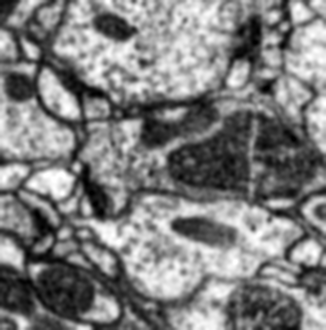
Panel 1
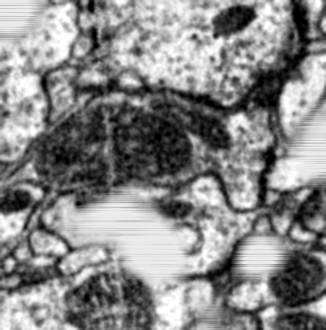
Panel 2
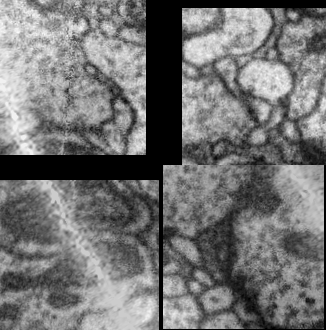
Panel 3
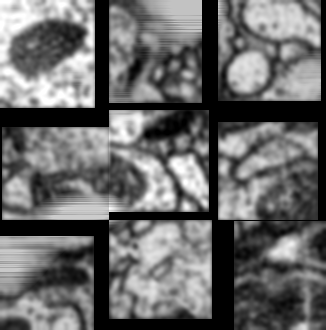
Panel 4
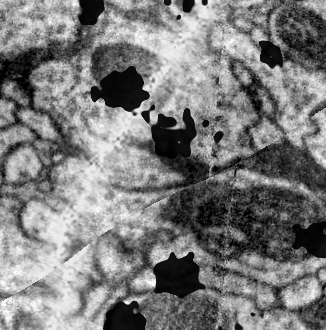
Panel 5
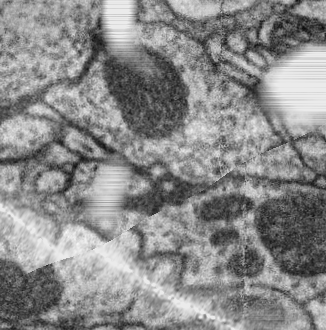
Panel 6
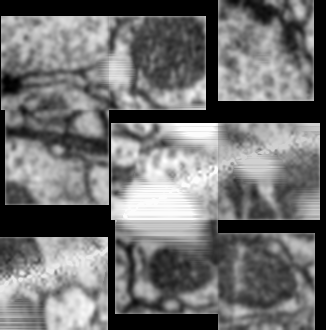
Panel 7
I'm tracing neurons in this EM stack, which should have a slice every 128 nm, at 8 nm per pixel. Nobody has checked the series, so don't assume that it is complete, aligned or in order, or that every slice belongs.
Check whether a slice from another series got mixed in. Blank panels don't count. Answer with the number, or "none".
none

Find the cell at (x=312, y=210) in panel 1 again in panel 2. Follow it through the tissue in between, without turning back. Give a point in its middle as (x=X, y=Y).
(x=5, y=213)

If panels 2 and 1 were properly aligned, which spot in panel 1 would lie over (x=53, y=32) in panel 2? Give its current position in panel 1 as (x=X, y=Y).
(x=307, y=46)

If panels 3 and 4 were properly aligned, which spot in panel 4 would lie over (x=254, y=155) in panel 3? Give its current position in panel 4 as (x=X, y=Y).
(x=55, y=171)

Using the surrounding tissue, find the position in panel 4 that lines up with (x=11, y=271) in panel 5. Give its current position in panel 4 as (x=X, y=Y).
(x=60, y=153)

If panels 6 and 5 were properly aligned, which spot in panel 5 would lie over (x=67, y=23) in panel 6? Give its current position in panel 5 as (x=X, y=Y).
(x=65, y=12)

